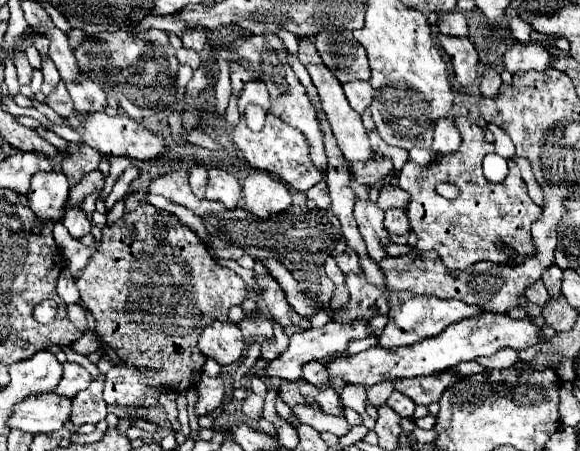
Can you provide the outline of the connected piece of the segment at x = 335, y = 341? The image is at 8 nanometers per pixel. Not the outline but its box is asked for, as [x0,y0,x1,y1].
[267,321,373,381]

